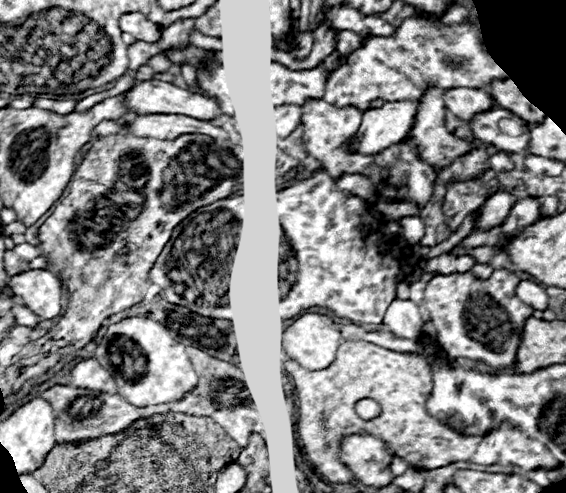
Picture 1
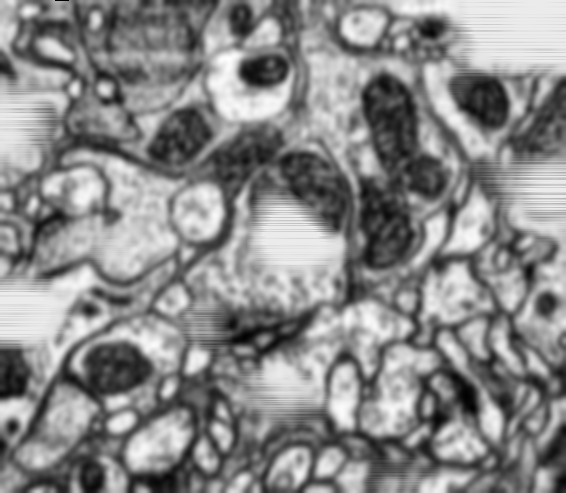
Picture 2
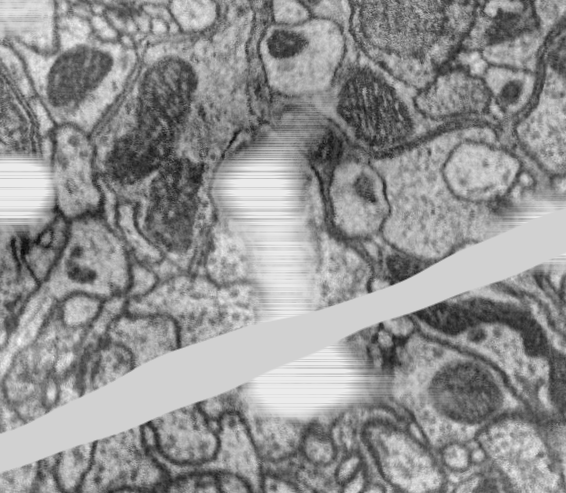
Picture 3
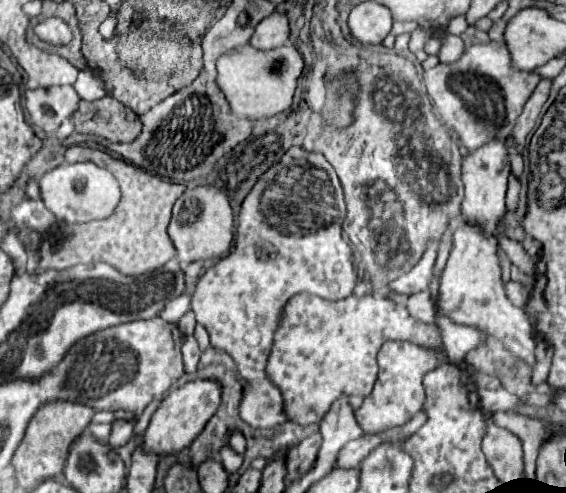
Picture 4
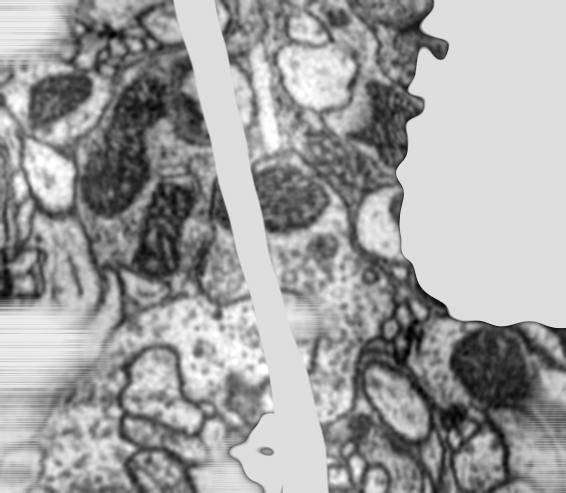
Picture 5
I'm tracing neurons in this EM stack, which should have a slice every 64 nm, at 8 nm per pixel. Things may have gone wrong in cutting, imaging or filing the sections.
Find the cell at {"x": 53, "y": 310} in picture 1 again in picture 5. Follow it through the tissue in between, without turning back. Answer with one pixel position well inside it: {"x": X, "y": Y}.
{"x": 170, "y": 23}

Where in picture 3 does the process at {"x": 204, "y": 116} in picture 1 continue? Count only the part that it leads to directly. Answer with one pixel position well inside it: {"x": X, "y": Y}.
{"x": 77, "y": 197}

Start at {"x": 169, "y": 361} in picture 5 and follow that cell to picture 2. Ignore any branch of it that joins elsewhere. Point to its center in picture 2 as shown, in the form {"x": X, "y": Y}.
{"x": 391, "y": 413}

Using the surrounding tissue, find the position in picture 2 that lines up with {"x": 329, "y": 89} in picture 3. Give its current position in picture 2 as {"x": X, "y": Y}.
{"x": 226, "y": 117}

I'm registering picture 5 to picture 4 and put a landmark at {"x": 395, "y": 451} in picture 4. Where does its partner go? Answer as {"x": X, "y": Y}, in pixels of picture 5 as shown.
{"x": 151, "y": 454}

